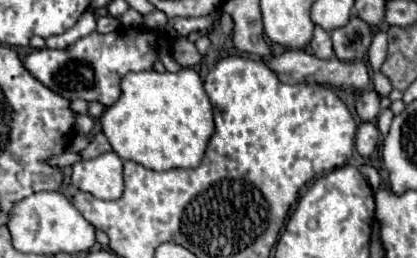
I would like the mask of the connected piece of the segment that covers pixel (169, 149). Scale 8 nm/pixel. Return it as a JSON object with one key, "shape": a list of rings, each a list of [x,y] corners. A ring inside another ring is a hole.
{"shape":[[[193,68],[179,72],[129,72],[121,80],[121,98],[101,116],[101,130],[121,160],[133,160],[149,170],[163,172],[171,168],[195,168],[215,130],[213,108],[203,90],[203,82]]]}

